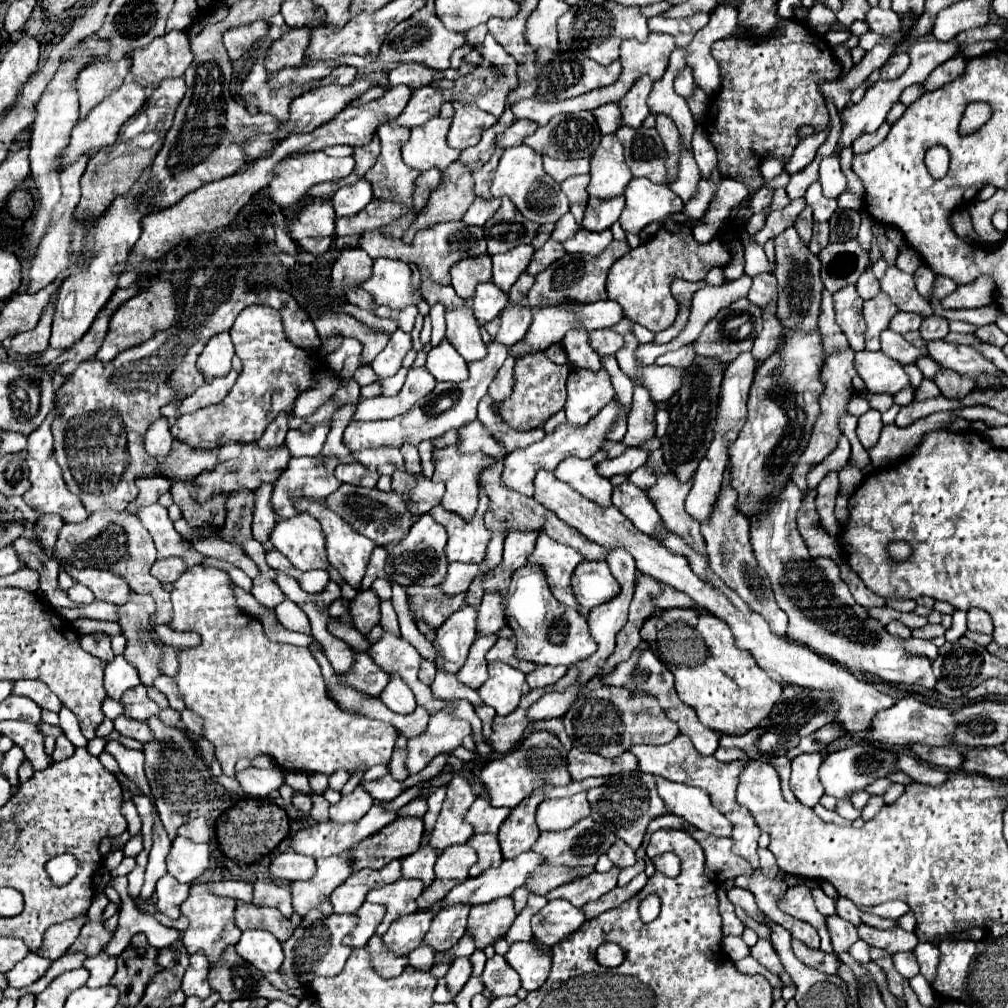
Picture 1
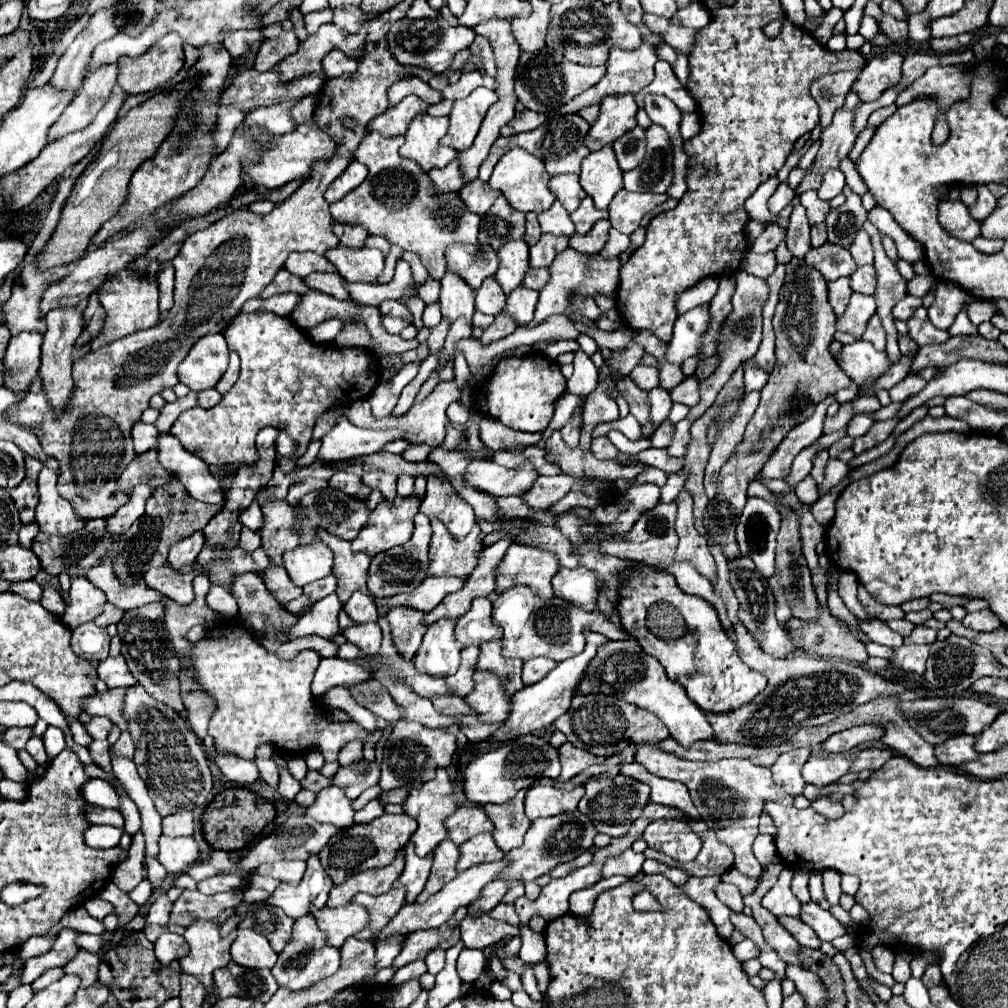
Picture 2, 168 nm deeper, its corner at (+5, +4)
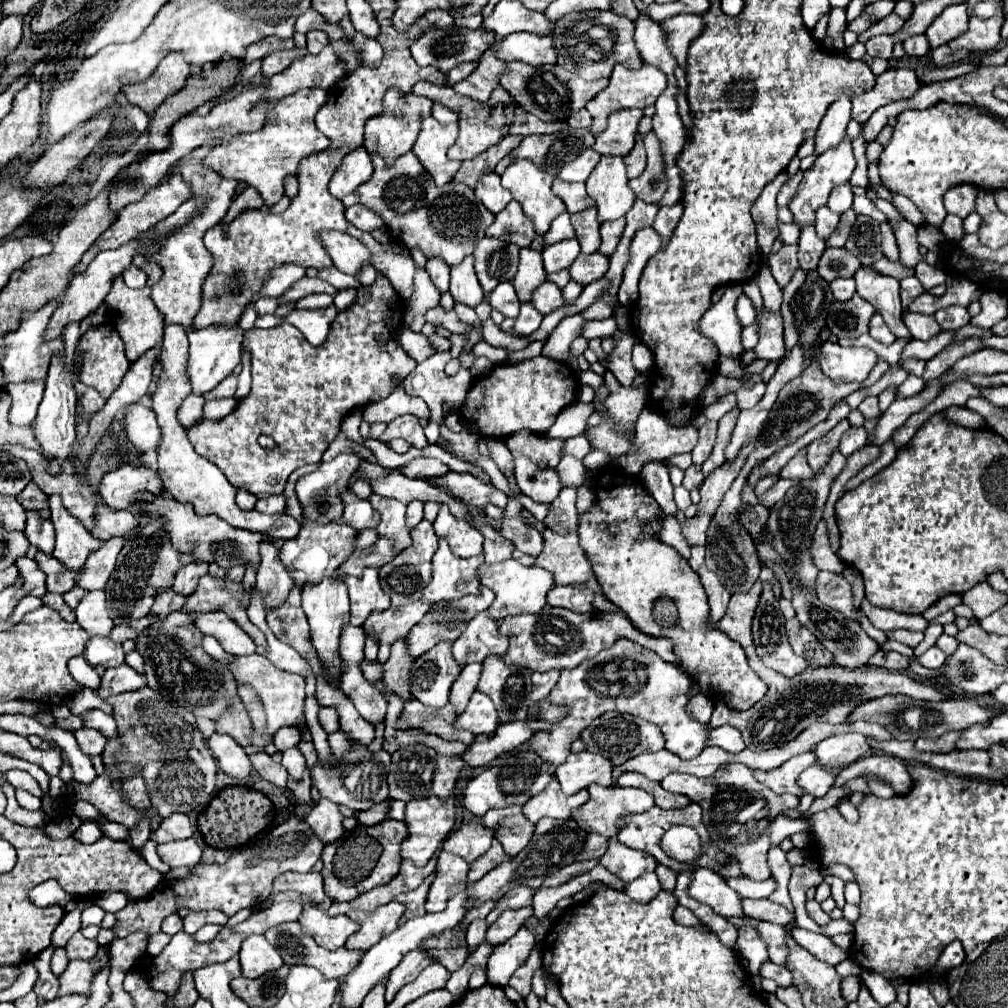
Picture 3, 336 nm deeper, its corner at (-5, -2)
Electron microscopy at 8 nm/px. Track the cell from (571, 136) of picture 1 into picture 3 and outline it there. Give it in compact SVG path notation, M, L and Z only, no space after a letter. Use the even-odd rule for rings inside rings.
M566 128L548 136L526 136L522 144L496 166L496 172L502 174L502 170L506 170L506 166L510 166L514 160L524 158L534 162L544 172L556 176L564 164L576 160L584 150L592 148L592 144L594 136L586 128Z

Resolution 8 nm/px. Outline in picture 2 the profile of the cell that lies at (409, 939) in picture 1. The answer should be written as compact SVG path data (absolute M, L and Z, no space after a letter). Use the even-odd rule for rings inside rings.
M392 934L386 940L380 940L376 944L376 966L378 968L392 966L396 954L400 954L400 950L404 948L404 938L406 934Z

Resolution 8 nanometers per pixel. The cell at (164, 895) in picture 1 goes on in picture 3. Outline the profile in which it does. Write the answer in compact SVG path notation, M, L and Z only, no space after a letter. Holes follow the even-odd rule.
M170 914L168 918L164 918L164 922L162 922L162 932L166 932L166 934L176 934L178 930L182 930L182 918L178 916L178 914Z

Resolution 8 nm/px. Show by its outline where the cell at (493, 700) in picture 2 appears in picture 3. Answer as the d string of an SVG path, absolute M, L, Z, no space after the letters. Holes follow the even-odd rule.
M474 692L464 714L456 718L454 728L476 732L476 734L486 734L486 736L494 734L494 730L498 728L498 712L492 700L484 696L482 692Z

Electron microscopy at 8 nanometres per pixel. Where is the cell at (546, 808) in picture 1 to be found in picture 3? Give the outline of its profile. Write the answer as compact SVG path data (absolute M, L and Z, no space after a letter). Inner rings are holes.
M552 778L552 782L540 792L536 794L534 798L530 798L524 806L522 806L522 812L524 816L536 824L540 818L544 816L550 816L550 818L570 818L572 810L574 808L580 808L584 802L588 800L588 790L580 790L578 794L574 796L566 796L562 790L560 790L560 784L556 778Z

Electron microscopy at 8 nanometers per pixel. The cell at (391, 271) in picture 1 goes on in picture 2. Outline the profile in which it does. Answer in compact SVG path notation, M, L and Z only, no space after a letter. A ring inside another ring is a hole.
M336 246L328 250L326 258L338 268L346 282L378 284L378 278L384 270L384 254L376 248L348 250L344 246Z

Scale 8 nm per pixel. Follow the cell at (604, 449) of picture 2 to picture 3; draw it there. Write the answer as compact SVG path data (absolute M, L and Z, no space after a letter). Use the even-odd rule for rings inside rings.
M692 464L688 470L686 470L686 476L684 476L684 488L686 490L692 490L692 488L700 488L700 484L704 482L704 474L702 474L702 468Z

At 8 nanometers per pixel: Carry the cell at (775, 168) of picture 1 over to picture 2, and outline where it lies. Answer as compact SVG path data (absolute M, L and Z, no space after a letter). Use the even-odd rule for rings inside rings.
M772 176L766 182L762 182L758 186L758 190L746 200L744 208L746 208L746 212L752 220L758 220L758 222L764 222L764 224L774 224L777 218L788 218L790 216L793 210L792 205L788 205L778 215L770 214L770 210L768 210L768 198L774 194L778 184L780 184L780 180L776 176Z

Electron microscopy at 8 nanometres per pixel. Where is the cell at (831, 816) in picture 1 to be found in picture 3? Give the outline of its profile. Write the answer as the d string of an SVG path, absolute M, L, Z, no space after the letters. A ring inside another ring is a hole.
M846 800L846 802L838 802L838 810L840 814L848 820L850 824L856 824L858 822L858 810Z

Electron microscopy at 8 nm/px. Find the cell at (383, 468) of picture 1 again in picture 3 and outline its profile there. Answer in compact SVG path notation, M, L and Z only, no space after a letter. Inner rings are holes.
M378 494L370 496L370 504L374 504L374 510L380 512L380 524L376 528L378 536L388 536L388 540L394 540L394 554L402 552L410 546L410 532L404 526L404 514L406 506L392 498L382 498Z

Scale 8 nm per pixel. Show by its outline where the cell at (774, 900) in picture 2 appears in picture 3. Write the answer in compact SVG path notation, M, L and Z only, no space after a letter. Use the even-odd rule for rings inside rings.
M742 898L742 910L746 912L746 918L752 920L764 920L780 926L790 926L794 922L794 914L790 914L784 906L770 902L768 898L760 898L760 900Z

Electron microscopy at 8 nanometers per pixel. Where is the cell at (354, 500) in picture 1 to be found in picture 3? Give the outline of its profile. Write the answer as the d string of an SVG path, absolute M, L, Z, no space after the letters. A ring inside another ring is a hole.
M304 522L298 536L282 544L282 562L286 564L286 568L290 568L290 574L294 576L294 586L304 590L306 584L318 584L318 580L332 576L334 570L352 554L354 540L356 532L340 522L332 522L326 526L318 522Z

